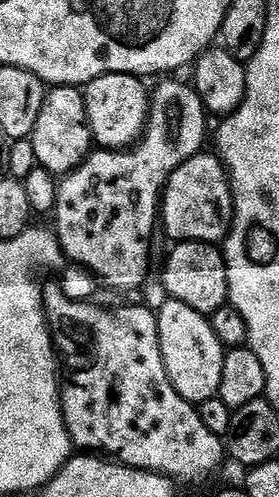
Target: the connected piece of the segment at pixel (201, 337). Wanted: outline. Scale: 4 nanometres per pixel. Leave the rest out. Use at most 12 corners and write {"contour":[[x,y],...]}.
{"contour":[[156,309],[163,362],[194,406],[214,399],[227,349],[210,317]]}

